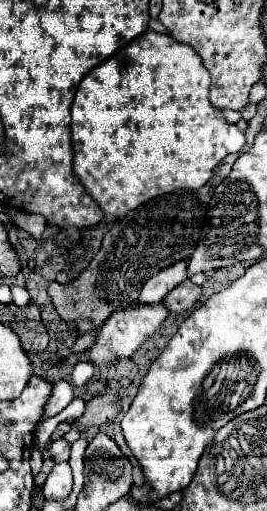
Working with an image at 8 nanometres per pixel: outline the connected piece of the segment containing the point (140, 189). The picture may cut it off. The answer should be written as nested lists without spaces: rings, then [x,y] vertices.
[[[145,31],[143,35],[139,35],[133,43],[129,43],[123,51],[115,53],[113,57],[109,57],[107,61],[103,61],[101,65],[97,65],[95,69],[91,69],[83,81],[77,87],[75,93],[75,101],[71,105],[71,147],[73,147],[73,175],[77,179],[77,183],[83,185],[83,189],[93,197],[93,201],[103,209],[105,215],[115,215],[115,217],[125,217],[129,211],[133,211],[135,207],[139,207],[141,203],[147,203],[149,199],[179,191],[179,189],[199,189],[203,187],[213,169],[221,163],[221,159],[229,153],[239,153],[243,143],[245,143],[245,135],[243,131],[237,129],[237,125],[229,125],[223,115],[209,103],[209,73],[203,65],[203,61],[197,57],[197,53],[189,47],[183,45],[179,41],[175,41],[171,35],[163,35],[163,33],[155,33],[155,31]]]

